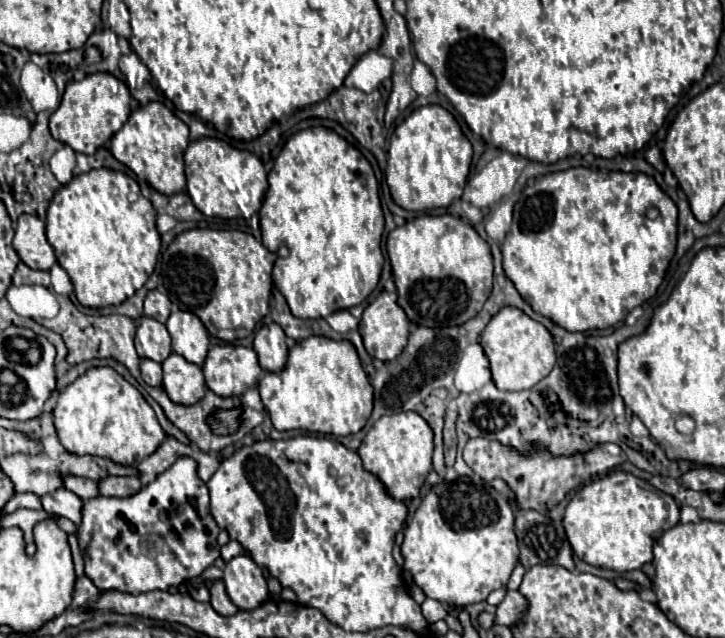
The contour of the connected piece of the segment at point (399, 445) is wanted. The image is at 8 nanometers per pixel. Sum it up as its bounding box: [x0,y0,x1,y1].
[357,412,433,500]

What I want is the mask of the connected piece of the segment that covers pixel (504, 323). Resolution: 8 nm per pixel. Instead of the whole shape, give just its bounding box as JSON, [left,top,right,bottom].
[481,308,555,392]

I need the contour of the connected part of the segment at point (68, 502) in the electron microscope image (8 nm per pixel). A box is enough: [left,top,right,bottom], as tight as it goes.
[41,490,83,524]

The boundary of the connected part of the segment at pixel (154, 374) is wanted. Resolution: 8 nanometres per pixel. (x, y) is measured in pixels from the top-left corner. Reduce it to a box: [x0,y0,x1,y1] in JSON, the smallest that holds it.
[141,360,163,386]

